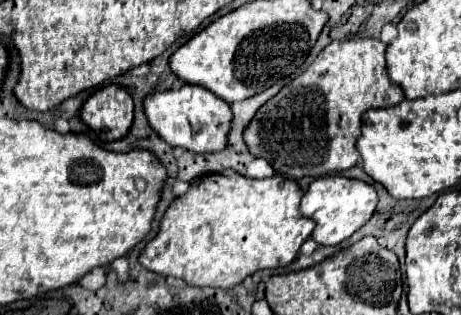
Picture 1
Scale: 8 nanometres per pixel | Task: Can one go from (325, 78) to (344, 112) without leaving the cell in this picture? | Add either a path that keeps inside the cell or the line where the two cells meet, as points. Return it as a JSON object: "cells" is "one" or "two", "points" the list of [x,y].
{"cells":"one","points":[[336,93]]}

